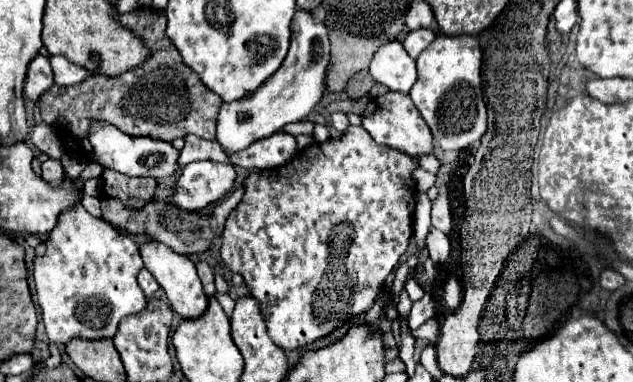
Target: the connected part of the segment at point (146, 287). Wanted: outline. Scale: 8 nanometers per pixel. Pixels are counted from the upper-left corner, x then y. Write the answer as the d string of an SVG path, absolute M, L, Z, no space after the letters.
M146 268L140 270L140 274L138 274L138 284L140 284L140 288L144 290L144 294L146 294L148 298L152 298L154 292L160 288L158 282L156 282L156 278L154 278Z

